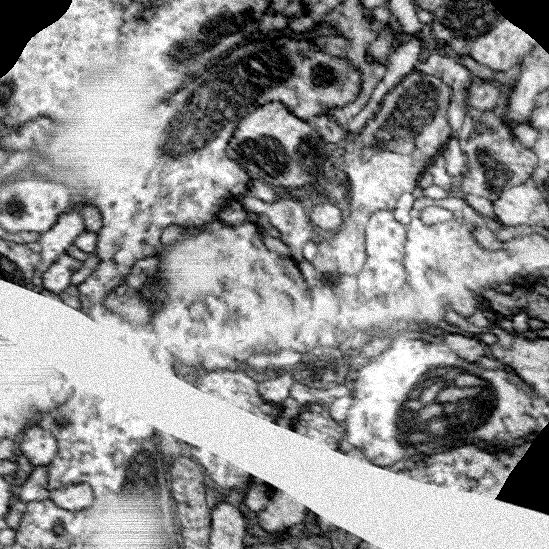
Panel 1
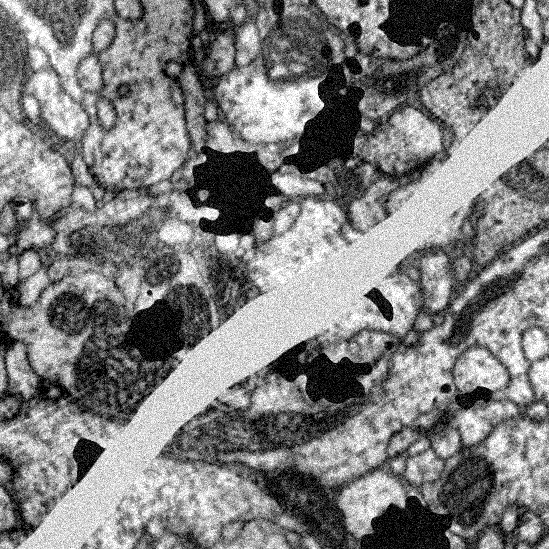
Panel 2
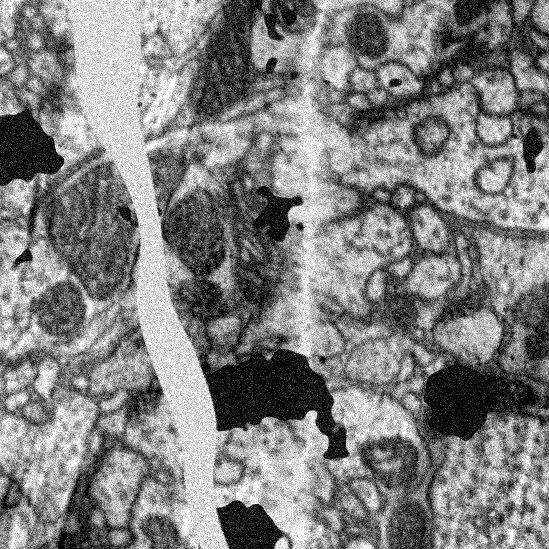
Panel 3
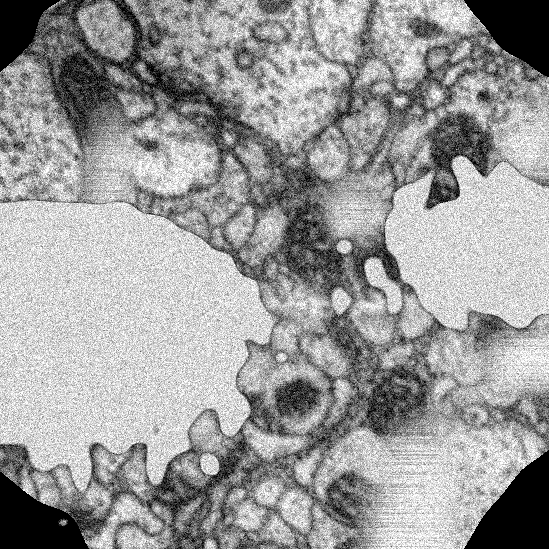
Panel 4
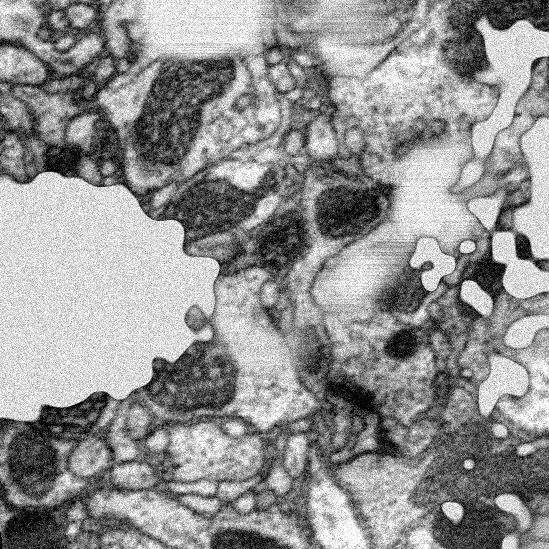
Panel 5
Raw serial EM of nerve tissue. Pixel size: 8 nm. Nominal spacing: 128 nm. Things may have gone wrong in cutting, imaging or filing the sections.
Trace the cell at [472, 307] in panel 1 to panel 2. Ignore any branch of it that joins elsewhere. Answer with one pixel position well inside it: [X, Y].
[221, 56]

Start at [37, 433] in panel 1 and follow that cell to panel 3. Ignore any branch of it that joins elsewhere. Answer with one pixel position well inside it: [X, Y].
[497, 94]

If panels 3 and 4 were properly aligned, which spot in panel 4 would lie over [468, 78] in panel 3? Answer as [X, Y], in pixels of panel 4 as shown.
[169, 536]

